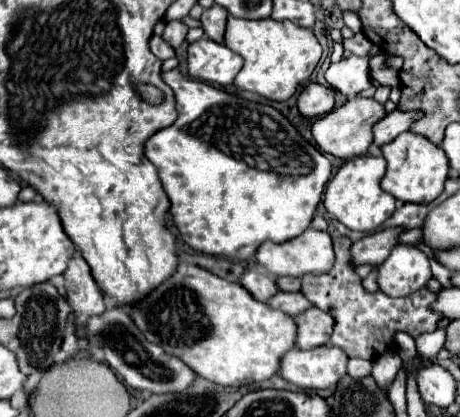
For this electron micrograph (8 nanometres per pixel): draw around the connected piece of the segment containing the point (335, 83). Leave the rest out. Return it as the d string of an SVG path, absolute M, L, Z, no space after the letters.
M350 56L340 60L338 64L330 64L324 76L334 90L338 90L348 98L358 96L362 90L368 90L372 84L368 58L358 58L358 56Z

